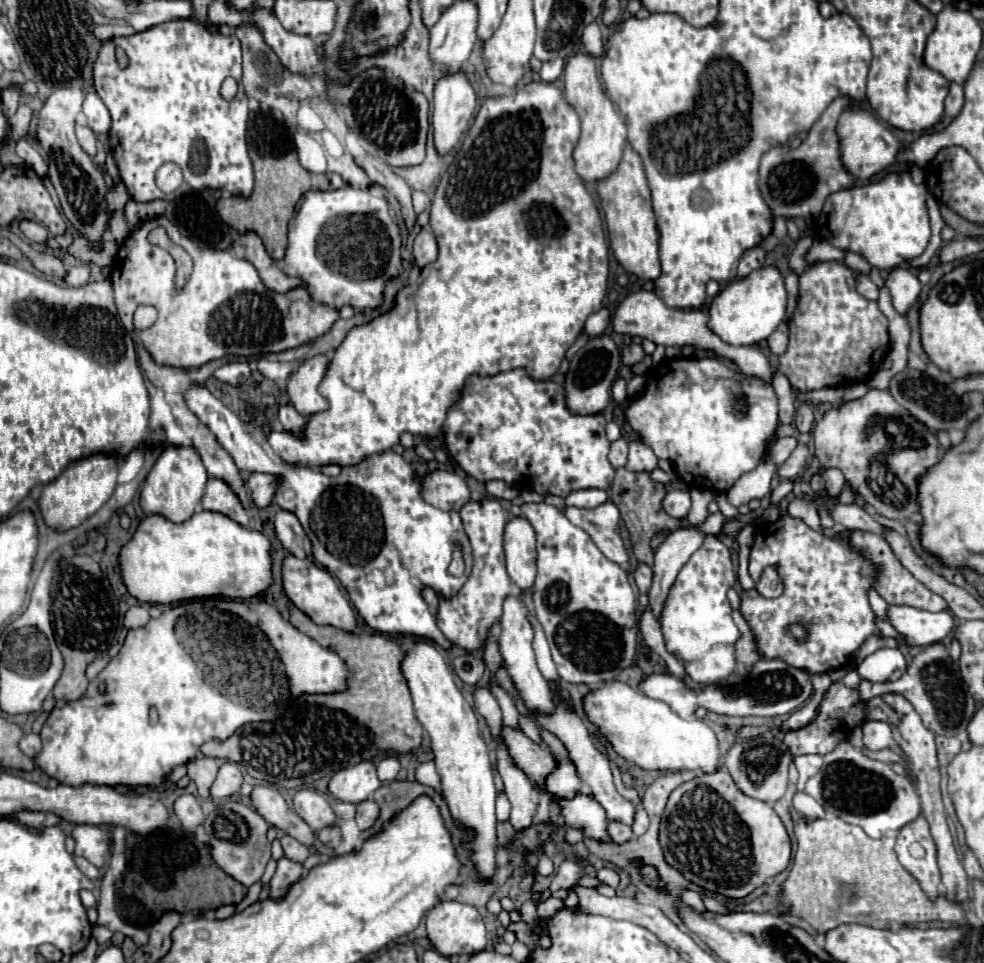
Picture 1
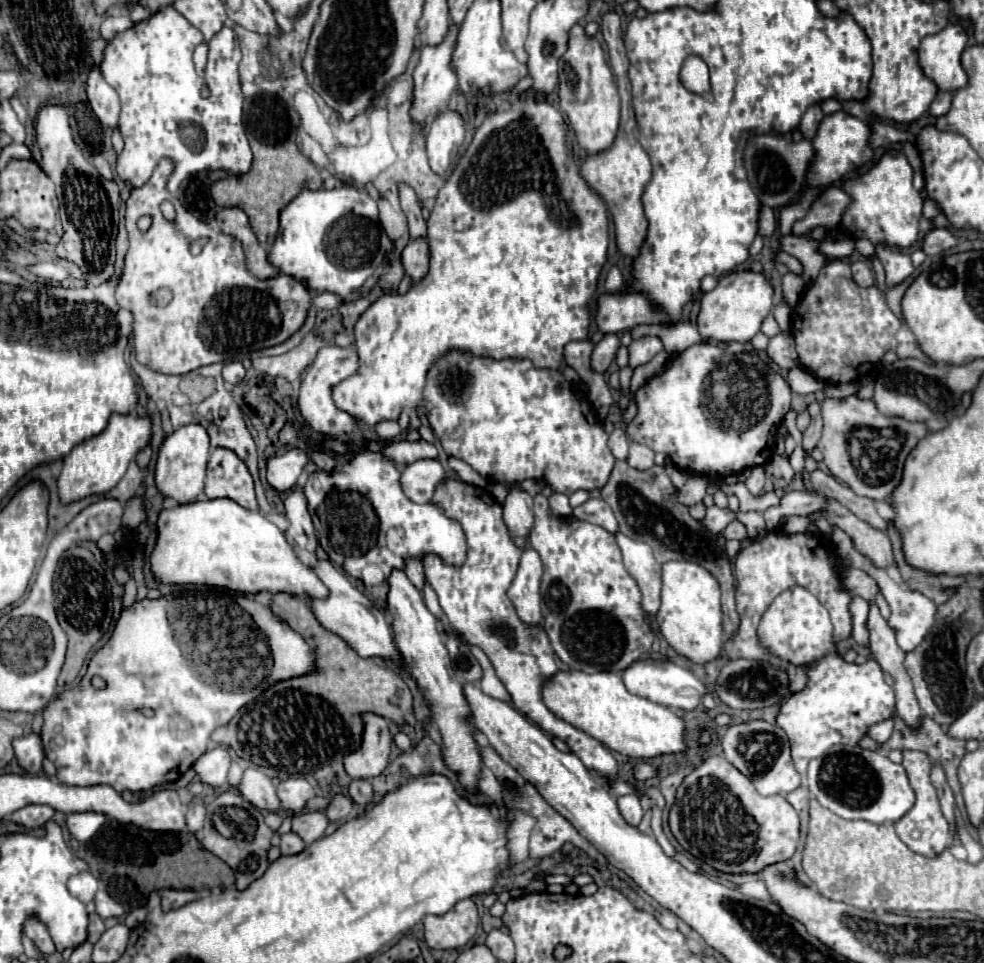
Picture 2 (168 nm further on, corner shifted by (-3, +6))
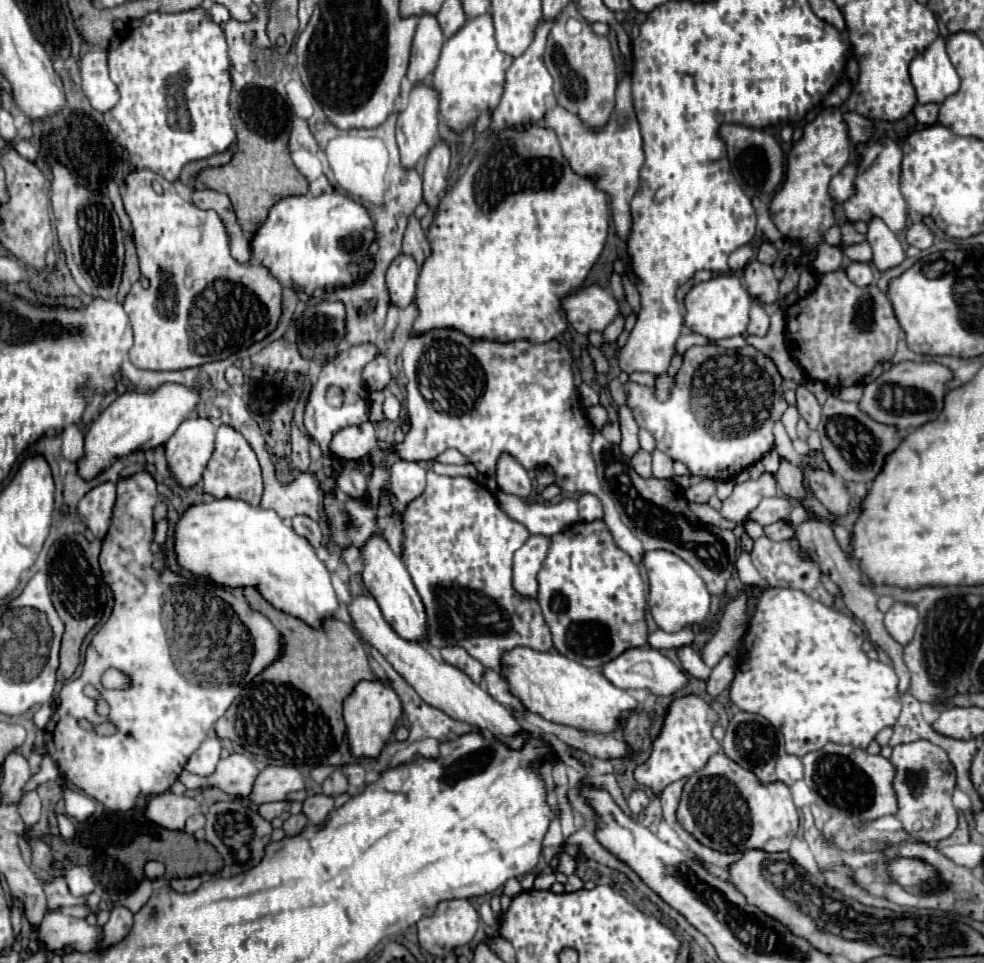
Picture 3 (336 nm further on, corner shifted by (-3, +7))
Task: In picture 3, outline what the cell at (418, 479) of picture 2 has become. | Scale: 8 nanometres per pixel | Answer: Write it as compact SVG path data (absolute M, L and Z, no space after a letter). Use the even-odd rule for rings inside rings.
M399 459L391 469L391 489L401 505L417 499L425 491L425 469L419 463Z

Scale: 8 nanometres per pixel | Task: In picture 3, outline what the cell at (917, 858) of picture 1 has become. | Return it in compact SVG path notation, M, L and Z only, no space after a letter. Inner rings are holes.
M913 741L893 747L891 763L897 769L893 787L899 799L897 819L903 829L921 829L919 839L923 843L937 843L947 839L957 829L957 811L951 805L951 791L955 787L955 769L945 751L929 741Z

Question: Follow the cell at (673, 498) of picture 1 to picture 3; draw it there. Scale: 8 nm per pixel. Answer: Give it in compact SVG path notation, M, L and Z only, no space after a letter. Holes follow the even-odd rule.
M703 481L697 485L691 485L685 491L685 497L689 503L707 503L707 499L715 493L715 483L713 481Z

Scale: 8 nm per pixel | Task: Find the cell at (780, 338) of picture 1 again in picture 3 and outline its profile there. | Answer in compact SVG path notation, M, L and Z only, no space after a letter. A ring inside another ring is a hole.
M753 301L753 305L751 305L751 323L747 327L747 333L763 337L763 335L767 335L767 331L769 331L769 315L767 315L767 311L763 309L763 305L759 301Z

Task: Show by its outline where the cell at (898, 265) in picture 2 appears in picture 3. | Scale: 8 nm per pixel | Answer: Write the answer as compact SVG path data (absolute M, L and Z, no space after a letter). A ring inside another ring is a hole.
M877 217L869 221L867 243L873 249L873 265L879 271L887 271L905 261L905 251L899 243L897 235Z

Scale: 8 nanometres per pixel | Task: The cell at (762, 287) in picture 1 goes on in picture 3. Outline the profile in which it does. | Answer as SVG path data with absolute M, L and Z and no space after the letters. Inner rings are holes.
M717 275L711 281L693 285L685 297L685 325L707 339L723 339L733 335L743 335L749 325L751 295L743 281L735 275Z

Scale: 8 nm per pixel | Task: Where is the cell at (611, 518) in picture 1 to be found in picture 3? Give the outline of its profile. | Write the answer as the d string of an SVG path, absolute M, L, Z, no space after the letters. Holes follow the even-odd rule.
M589 493L581 495L577 505L579 505L579 519L581 521L595 521L595 519L603 517L601 501L595 495L589 495Z

